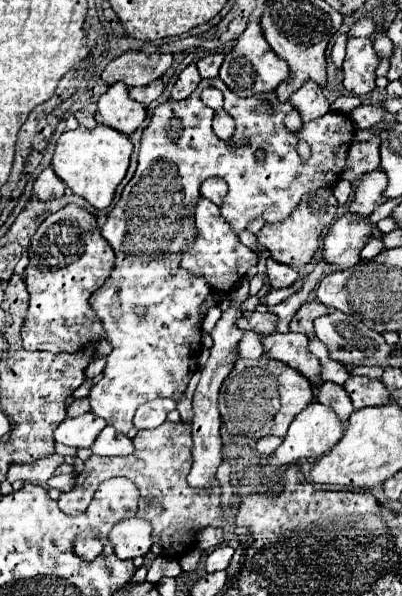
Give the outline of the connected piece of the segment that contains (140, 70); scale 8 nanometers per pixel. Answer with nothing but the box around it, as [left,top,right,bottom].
[100,51,172,87]

